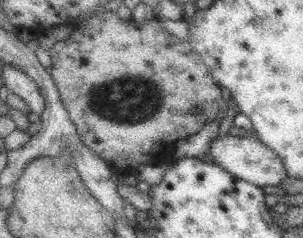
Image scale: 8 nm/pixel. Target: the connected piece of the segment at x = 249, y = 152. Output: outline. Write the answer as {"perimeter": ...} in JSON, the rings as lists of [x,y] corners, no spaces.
{"perimeter":[[[228,131],[223,137],[215,137],[206,151],[205,159],[211,157],[212,163],[221,167],[231,175],[242,179],[243,181],[252,183],[259,187],[265,185],[276,185],[286,177],[286,171],[281,163],[281,159],[277,157],[274,151],[265,147],[263,143],[254,137],[233,137]]]}

